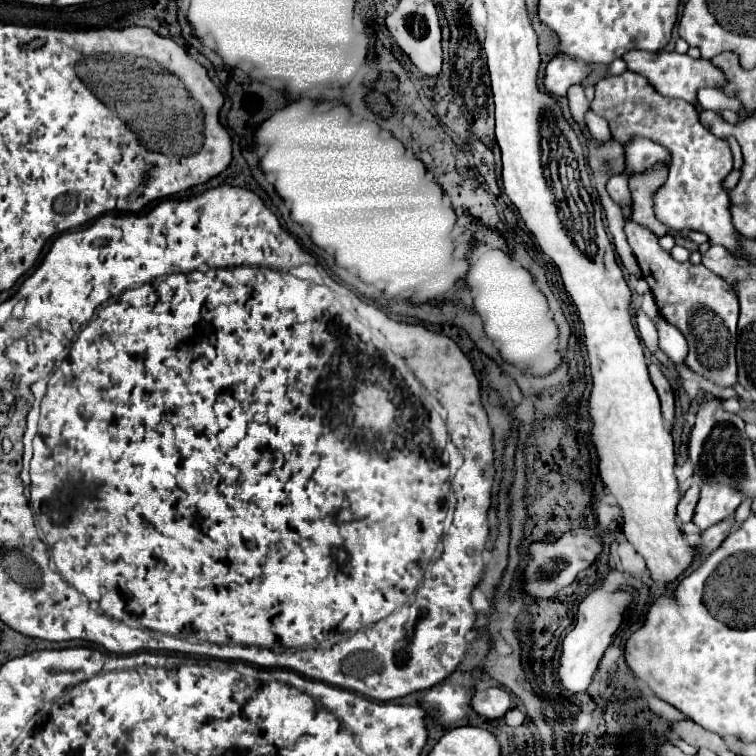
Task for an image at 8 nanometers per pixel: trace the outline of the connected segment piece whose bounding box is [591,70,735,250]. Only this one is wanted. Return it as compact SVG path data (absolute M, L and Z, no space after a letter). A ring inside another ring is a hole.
M623 72L621 76L607 76L595 86L595 100L591 110L605 118L611 128L613 140L629 144L635 136L649 138L671 154L669 178L653 194L653 210L671 230L699 230L709 236L709 242L725 248L735 248L735 230L729 216L729 196L723 180L733 170L733 156L725 140L711 134L697 118L695 106L661 96L645 76L637 72Z

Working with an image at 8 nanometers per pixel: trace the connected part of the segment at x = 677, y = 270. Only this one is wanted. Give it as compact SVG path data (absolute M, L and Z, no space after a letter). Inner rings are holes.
M629 220L625 224L627 242L639 262L643 278L647 280L651 294L655 296L659 314L681 330L689 342L689 354L685 366L695 374L707 378L717 386L735 386L737 384L737 362L735 362L735 344L737 344L737 318L739 304L735 292L725 280L703 268L701 264L675 262L669 252L661 250L657 236L647 228Z

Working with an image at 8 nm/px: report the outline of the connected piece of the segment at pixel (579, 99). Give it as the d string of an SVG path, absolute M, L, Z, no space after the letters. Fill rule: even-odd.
M581 84L571 86L569 92L567 92L567 100L569 100L569 108L571 108L571 114L573 114L575 122L581 124L585 112L589 110L589 102L587 102L587 98L583 94L583 86Z

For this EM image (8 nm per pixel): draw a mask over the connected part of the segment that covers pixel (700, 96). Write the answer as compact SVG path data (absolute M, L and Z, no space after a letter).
M701 88L697 92L697 99L706 110L733 110L738 113L741 110L741 102L735 98L729 98L715 88Z

